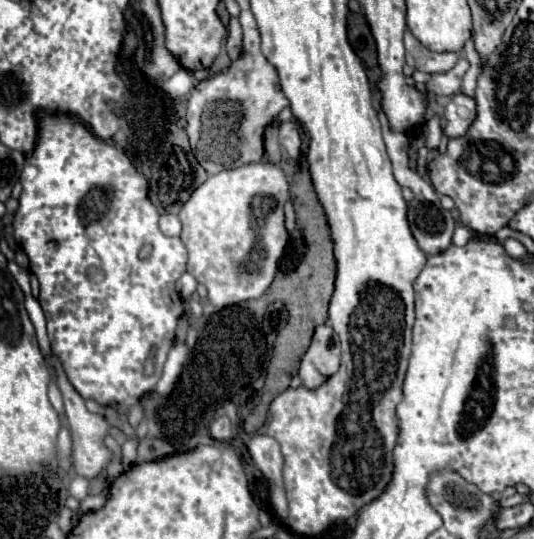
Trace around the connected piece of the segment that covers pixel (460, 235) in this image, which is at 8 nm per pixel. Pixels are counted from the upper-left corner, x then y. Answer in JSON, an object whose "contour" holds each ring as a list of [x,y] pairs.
{"contour":[[[457,226],[453,234],[453,244],[455,246],[465,246],[473,238],[473,232],[467,226]]]}

